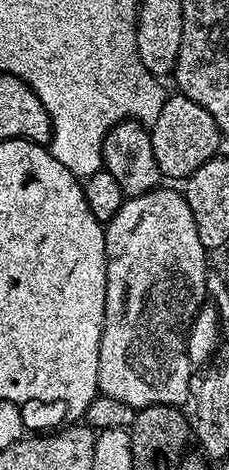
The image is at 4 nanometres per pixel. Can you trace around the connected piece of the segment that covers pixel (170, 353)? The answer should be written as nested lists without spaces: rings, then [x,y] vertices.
[[[159,185],[143,195],[131,195],[120,205],[120,213],[105,224],[106,232],[106,300],[104,325],[100,337],[100,365],[98,390],[116,401],[135,409],[151,407],[157,403],[182,405],[190,399],[192,366],[186,352],[186,338],[190,326],[207,302],[206,258],[208,252],[200,245],[196,233],[196,220],[181,190]]]

